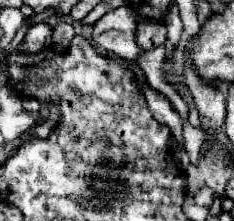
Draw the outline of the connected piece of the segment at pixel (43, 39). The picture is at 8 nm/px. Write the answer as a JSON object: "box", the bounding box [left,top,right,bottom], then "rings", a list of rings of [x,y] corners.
{"box":[22,22,54,52],"rings":[[[40,22],[40,24],[32,26],[28,30],[28,34],[24,36],[24,42],[22,42],[24,44],[24,50],[38,52],[40,48],[48,46],[50,40],[52,40],[52,32],[54,32],[54,28],[50,24],[46,24],[46,22]]]}

